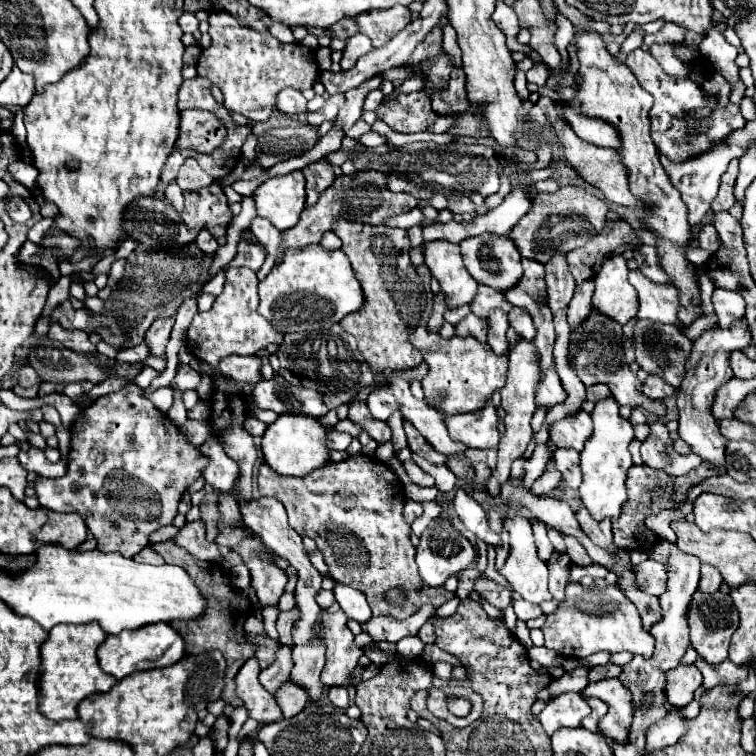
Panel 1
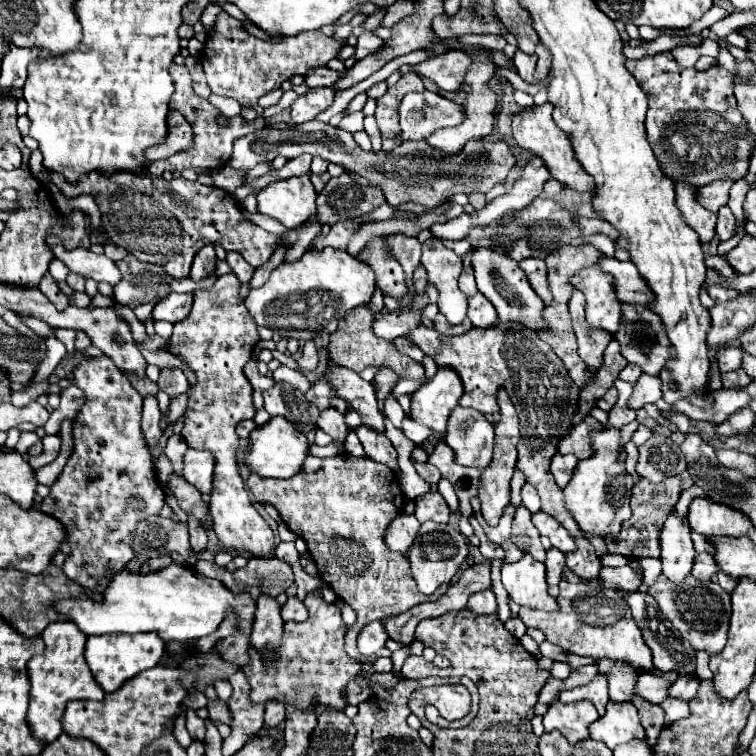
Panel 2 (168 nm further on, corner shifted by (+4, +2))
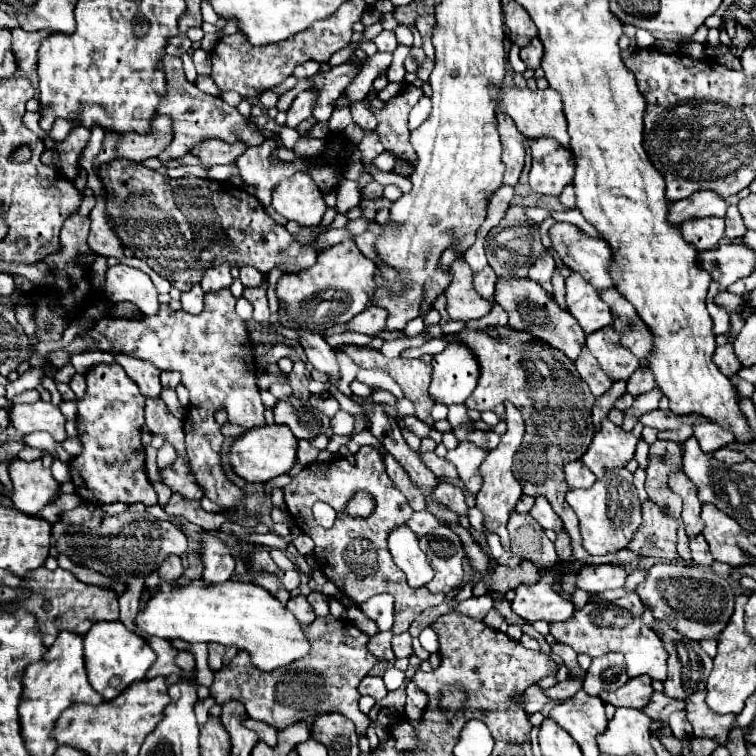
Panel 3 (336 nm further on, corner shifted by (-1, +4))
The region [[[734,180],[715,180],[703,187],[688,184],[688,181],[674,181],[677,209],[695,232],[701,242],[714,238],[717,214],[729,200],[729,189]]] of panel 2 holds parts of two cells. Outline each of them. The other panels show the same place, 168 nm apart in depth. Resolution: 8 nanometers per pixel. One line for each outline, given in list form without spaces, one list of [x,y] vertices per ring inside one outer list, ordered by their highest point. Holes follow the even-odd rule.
[[[715,180],[710,184],[700,187],[699,201],[705,209],[716,213],[722,206],[726,206],[729,200],[729,189],[734,180]]]
[[[674,181],[677,209],[684,220],[695,232],[701,242],[714,238],[717,214],[704,208],[699,201],[700,187],[688,184],[688,181]]]

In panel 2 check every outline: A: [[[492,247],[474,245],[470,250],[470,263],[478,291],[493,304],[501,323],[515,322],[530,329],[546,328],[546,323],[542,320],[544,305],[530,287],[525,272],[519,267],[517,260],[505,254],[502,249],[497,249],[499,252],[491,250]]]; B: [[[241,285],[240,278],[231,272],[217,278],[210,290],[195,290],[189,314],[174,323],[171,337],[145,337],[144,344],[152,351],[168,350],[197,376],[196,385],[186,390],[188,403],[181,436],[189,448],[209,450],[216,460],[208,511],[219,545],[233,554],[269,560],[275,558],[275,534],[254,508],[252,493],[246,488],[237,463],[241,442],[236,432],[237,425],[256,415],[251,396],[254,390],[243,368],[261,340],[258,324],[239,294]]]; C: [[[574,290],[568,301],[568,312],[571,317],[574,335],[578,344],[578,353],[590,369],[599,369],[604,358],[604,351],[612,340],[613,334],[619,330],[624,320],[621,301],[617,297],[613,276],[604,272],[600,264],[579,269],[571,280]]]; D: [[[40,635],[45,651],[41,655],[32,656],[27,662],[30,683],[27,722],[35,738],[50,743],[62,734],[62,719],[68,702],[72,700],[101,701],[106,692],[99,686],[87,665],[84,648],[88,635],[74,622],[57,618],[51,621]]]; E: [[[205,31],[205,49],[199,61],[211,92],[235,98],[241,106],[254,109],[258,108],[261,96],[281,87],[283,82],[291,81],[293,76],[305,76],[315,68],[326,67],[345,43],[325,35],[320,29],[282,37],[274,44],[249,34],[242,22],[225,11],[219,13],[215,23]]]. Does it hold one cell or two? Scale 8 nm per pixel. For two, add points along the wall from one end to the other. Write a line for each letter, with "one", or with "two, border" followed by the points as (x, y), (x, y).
A: one
B: one
C: two, border (574, 289), (577, 288), (584, 295), (585, 319), (592, 326), (612, 334)
D: one
E: one

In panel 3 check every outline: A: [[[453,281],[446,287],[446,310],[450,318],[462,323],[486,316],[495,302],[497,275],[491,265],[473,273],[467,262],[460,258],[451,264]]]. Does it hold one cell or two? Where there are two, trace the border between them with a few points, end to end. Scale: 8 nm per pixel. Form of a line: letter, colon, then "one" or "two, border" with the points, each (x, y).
A: two, border (473, 273), (473, 287), (492, 303)

